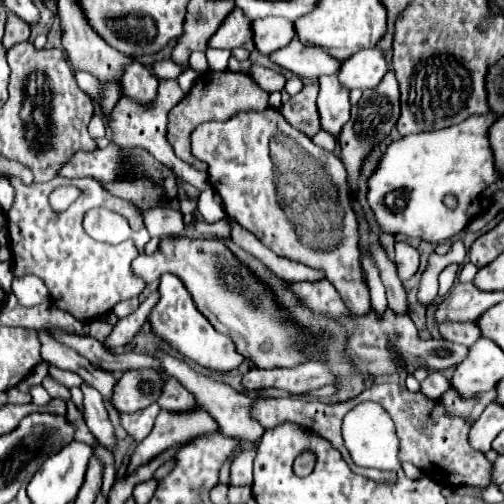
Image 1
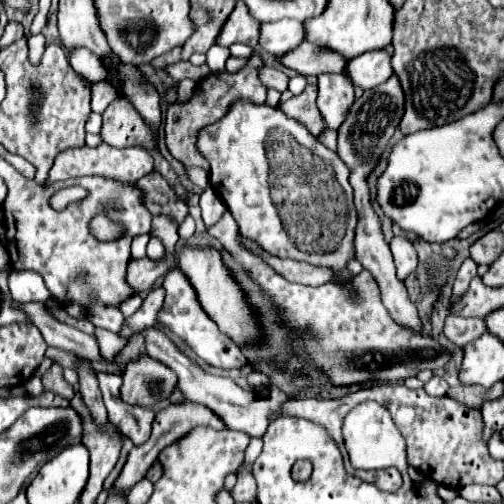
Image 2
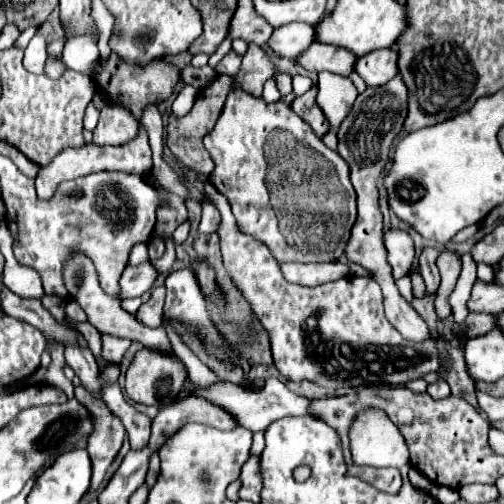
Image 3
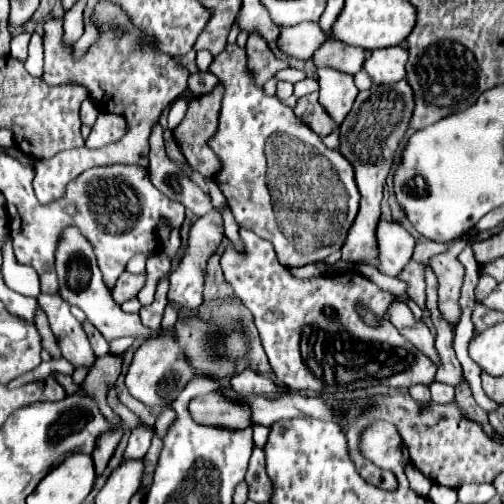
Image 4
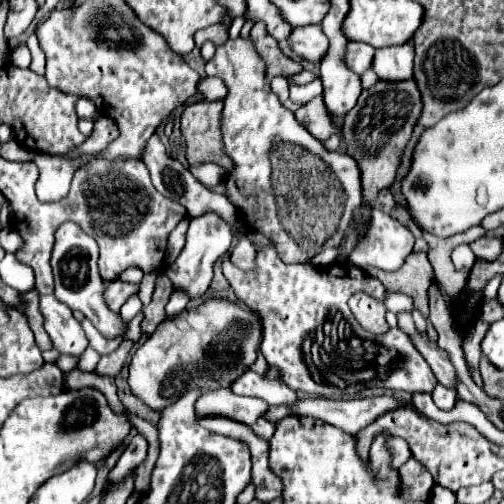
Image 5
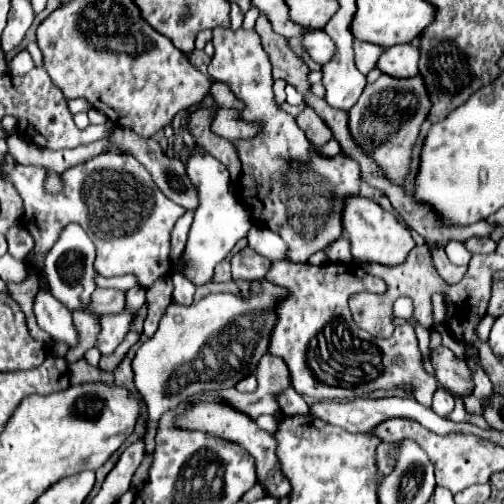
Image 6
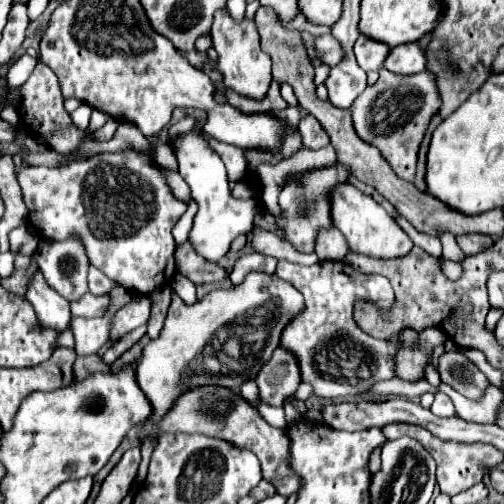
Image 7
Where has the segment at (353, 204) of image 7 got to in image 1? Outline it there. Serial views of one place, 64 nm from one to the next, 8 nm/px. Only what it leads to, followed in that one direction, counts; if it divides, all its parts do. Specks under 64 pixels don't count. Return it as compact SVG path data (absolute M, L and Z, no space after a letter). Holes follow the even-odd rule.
M396 242L396 266L400 280L408 280L418 270L418 250L412 248L408 242Z

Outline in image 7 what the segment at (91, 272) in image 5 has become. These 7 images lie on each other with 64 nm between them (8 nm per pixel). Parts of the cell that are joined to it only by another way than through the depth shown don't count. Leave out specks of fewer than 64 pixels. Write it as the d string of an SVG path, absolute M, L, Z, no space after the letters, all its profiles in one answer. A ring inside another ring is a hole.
M40 240L36 248L36 262L44 272L48 286L68 302L80 300L80 296L88 292L86 274L90 262L78 240Z

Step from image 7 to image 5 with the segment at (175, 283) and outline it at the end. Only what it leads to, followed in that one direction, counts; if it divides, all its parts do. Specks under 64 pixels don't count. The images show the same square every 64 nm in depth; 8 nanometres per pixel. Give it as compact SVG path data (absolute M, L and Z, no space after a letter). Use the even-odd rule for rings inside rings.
M176 290L172 296L170 296L170 302L166 304L166 314L168 316L172 316L172 314L178 314L178 312L182 312L186 306L188 306L188 302L190 302L190 298L180 290Z

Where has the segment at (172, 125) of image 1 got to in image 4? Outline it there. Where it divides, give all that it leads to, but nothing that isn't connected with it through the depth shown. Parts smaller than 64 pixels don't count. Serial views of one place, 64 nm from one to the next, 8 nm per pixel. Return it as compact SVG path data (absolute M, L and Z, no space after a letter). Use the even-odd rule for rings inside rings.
M256 30L248 38L246 52L250 58L248 66L256 76L256 84L260 84L260 86L264 86L272 76L276 76L276 72L288 68L288 62L278 60L274 56L274 52L268 48L268 42ZM218 86L212 94L194 98L188 104L188 110L186 110L184 120L174 130L174 140L178 142L178 146L180 146L186 162L190 164L192 170L198 170L206 178L210 178L212 174L216 174L220 170L220 160L214 154L214 150L208 146L208 140L212 138L212 134L218 128L218 114L220 114L220 104L222 104L222 94L224 94L224 90L222 90L222 86Z

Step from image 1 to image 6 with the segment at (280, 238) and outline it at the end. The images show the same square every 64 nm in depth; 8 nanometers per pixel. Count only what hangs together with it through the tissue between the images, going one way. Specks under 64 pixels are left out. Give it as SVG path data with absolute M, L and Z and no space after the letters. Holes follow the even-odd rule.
M214 28L212 44L216 54L208 66L210 78L228 84L246 102L244 120L264 120L264 136L234 144L242 162L236 194L244 202L248 200L246 204L252 208L256 222L282 236L288 244L290 260L306 262L314 252L326 248L342 234L340 204L344 204L344 196L360 192L360 168L356 168L354 160L340 154L336 158L316 154L316 148L308 144L296 120L276 106L272 98L270 60L254 30Z

